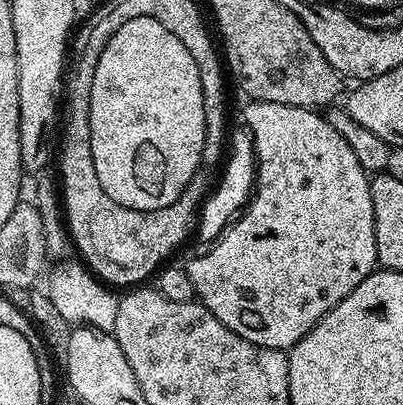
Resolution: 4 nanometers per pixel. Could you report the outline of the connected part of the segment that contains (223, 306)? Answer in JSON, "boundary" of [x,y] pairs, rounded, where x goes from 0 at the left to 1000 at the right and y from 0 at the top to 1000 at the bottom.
{"boundary":[[[623,249],[610,259],[615,264],[603,274],[600,301],[630,343],[638,395],[638,449],[630,457],[630,474],[600,528],[511,612],[516,620],[506,630],[484,630],[474,642],[462,642],[459,657],[469,674],[469,694],[479,694],[484,738],[514,758],[519,773],[538,783],[538,793],[578,812],[578,822],[608,832],[608,842],[628,842],[628,852],[720,869],[722,859],[737,852],[737,842],[747,842],[747,832],[757,832],[757,822],[779,812],[787,793],[797,793],[797,783],[816,773],[816,763],[826,763],[856,733],[866,733],[866,723],[876,723],[876,714],[886,714],[886,704],[896,704],[896,694],[906,694],[906,684],[933,667],[935,605],[926,556],[921,444],[896,398],[886,398],[876,368],[856,358],[846,328],[836,328],[836,319],[826,319],[826,309],[816,309],[789,272],[640,249]]]}

